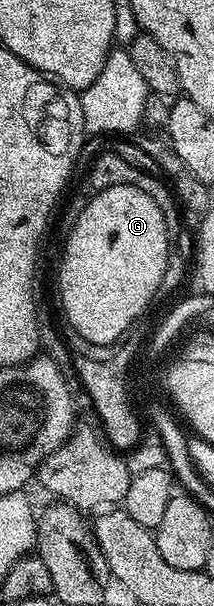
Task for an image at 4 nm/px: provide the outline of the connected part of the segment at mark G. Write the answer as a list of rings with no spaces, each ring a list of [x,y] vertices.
[[[112,185],[112,189],[104,189],[103,191],[94,191],[89,196],[84,211],[77,217],[73,226],[69,228],[70,236],[66,239],[66,248],[62,251],[62,268],[58,271],[58,295],[62,298],[62,307],[66,311],[70,311],[69,326],[79,328],[84,332],[85,339],[88,342],[91,339],[110,339],[113,338],[117,331],[122,331],[125,323],[130,322],[130,318],[137,314],[139,309],[146,304],[146,299],[152,298],[154,291],[154,283],[160,281],[162,273],[162,247],[168,245],[168,236],[162,235],[162,214],[156,204],[152,202],[152,197],[147,195],[138,195],[138,190],[132,185]]]

